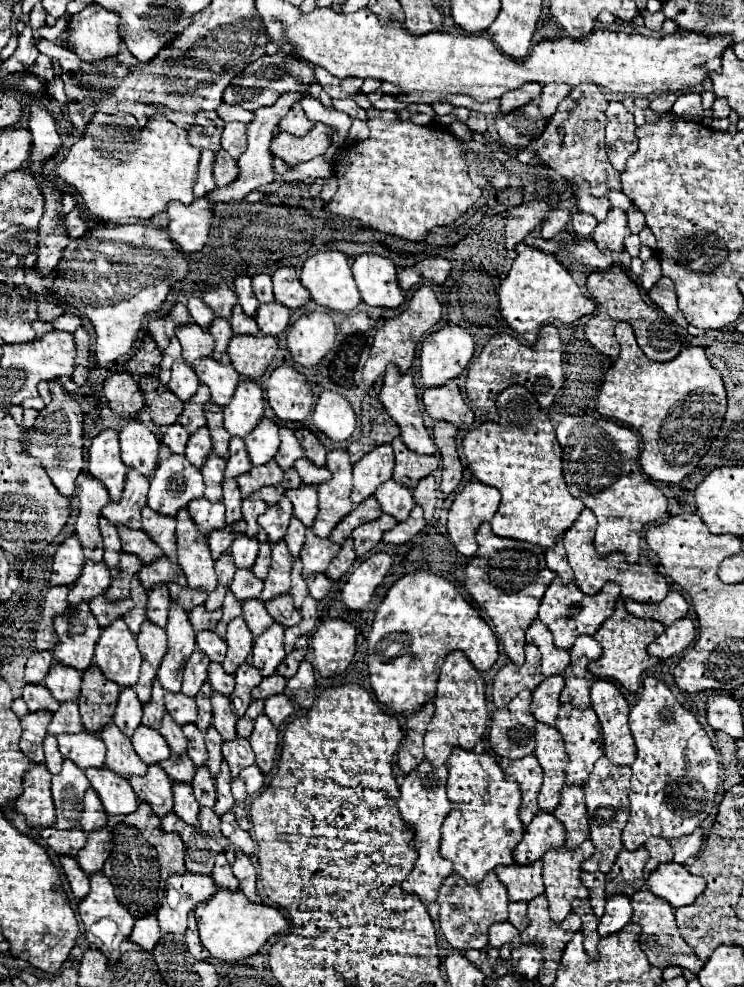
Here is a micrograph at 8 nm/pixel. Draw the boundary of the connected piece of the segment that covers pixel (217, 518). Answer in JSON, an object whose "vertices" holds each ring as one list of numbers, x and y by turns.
{"vertices":[[195,498,193,502,189,502,187,508,203,534,211,532,213,528,225,526,225,504,223,502,209,502,207,498]]}

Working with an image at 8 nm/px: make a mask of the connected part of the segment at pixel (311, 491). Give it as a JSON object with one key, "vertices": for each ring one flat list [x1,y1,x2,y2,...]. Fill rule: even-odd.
{"vertices":[[301,484,299,488,289,488,285,496,293,504,293,514,305,524,311,526,317,514,317,486]]}

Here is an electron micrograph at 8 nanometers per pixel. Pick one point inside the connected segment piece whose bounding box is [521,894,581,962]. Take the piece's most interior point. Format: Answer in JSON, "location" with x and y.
{"location":[554,937]}

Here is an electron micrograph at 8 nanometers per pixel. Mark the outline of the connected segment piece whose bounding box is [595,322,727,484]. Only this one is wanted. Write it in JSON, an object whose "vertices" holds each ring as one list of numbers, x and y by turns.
{"vertices":[[619,322,615,326,615,338,621,344,621,354,615,364,605,372,603,386,597,394,595,410,607,418,619,420,625,426,635,428,641,434,643,450,639,464,647,476,651,476,653,480,677,484,695,470,697,462,707,454,713,438,717,436,723,424,727,412,727,394,723,388,721,374,709,364,701,346,683,348,675,360,653,362,639,350,633,328,627,322]]}

